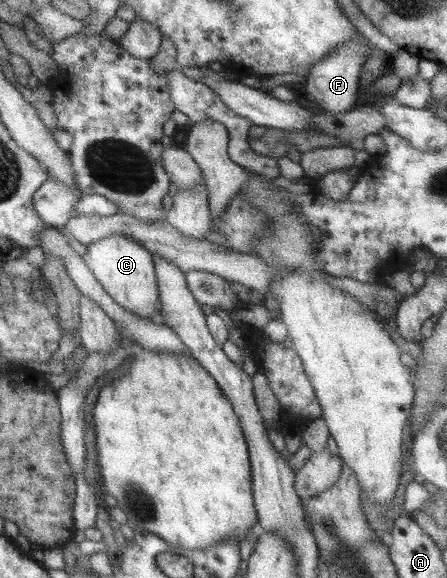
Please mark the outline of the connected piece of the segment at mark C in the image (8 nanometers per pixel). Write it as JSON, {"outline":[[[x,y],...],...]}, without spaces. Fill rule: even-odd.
{"outline":[[[112,235],[96,241],[83,256],[85,263],[95,274],[104,290],[126,310],[148,319],[159,308],[159,288],[153,254],[131,236]]]}

